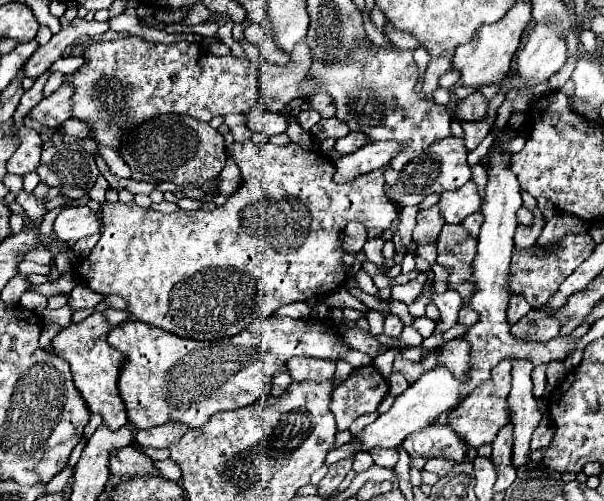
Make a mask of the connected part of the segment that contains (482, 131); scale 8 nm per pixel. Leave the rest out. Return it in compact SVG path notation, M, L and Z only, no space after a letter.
M490 108L488 116L486 116L484 120L480 120L480 122L464 122L464 124L462 124L464 134L466 134L466 136L464 136L464 144L466 144L466 148L468 148L470 152L488 136L494 118L496 118L494 108Z

